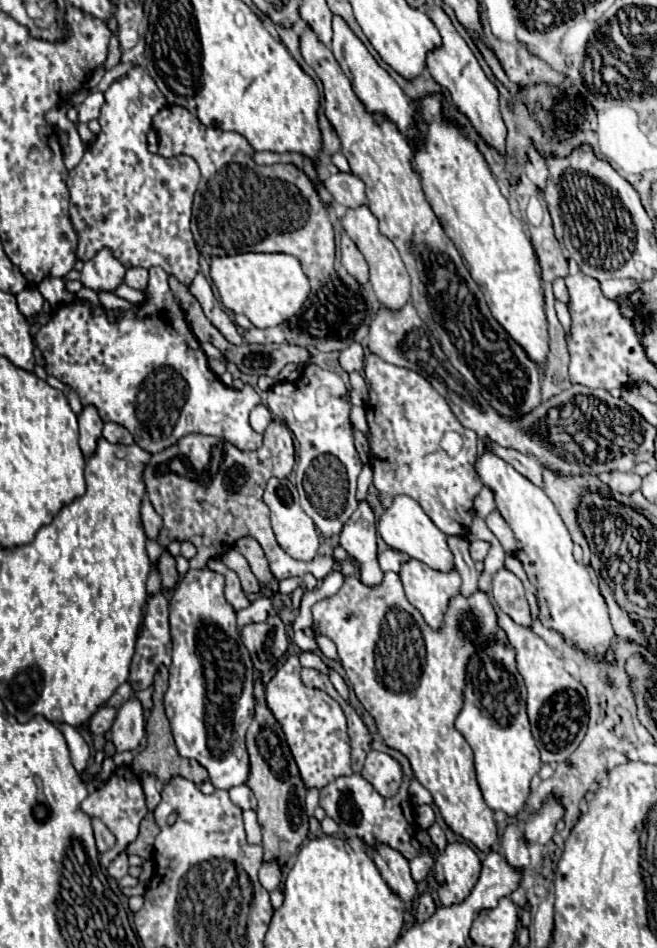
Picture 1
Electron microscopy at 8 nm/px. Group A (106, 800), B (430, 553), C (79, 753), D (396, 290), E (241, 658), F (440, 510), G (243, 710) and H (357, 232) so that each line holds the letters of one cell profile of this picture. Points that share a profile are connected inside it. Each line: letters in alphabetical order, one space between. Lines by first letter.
A
B
C
D H
E G
F

